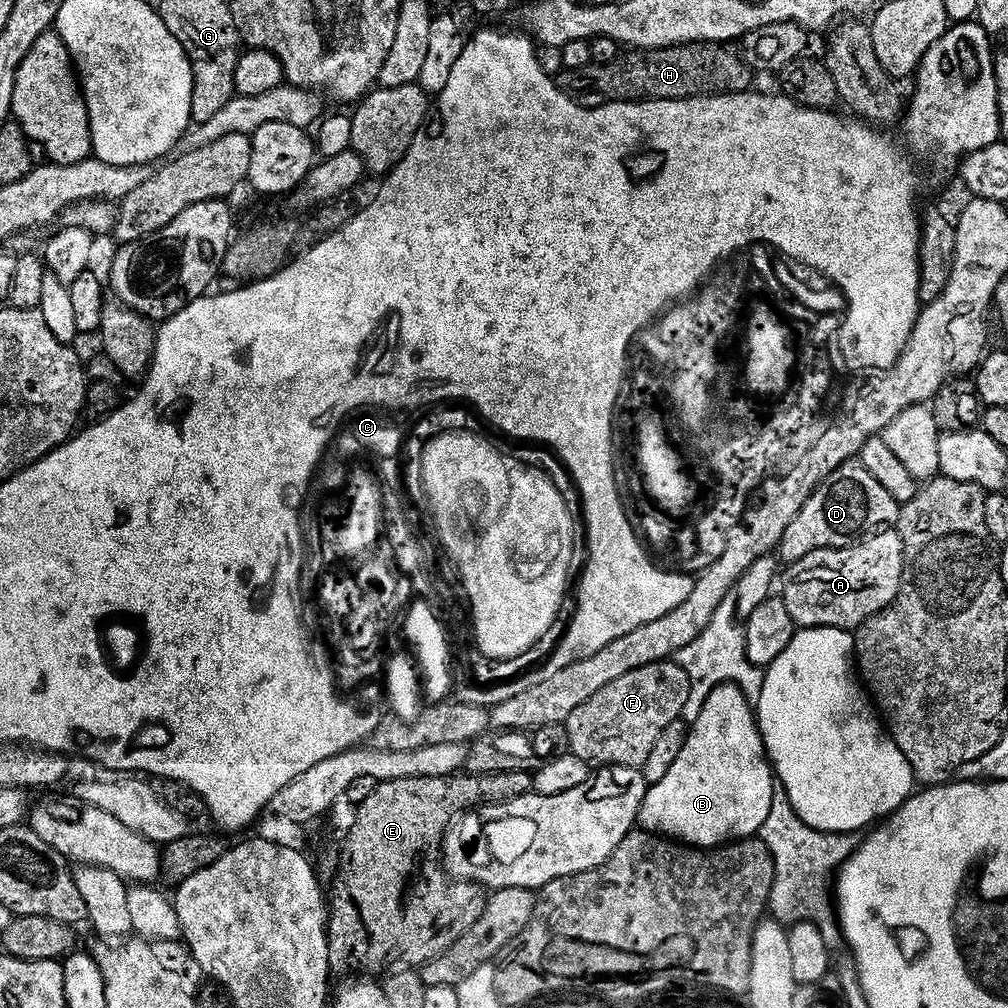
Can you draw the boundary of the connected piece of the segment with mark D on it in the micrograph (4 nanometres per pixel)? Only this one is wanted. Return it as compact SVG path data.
M859 462L844 464L820 481L820 485L810 494L806 506L802 506L794 522L790 522L778 549L779 563L787 566L796 564L811 552L848 548L885 526L899 525L901 507L874 479L870 470L863 468Z

